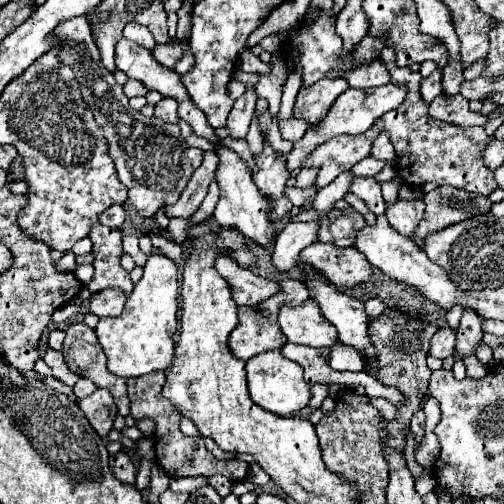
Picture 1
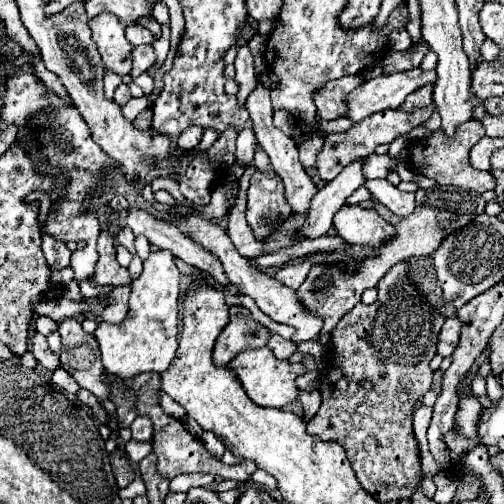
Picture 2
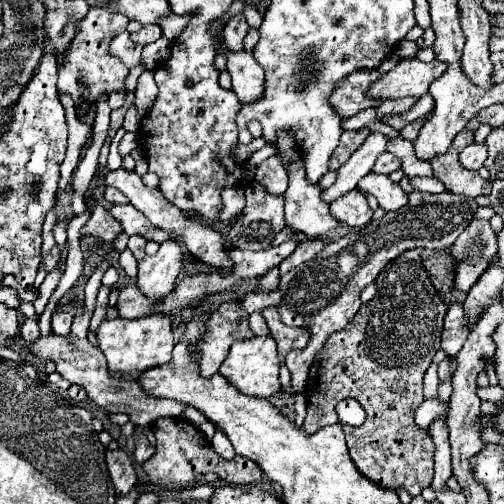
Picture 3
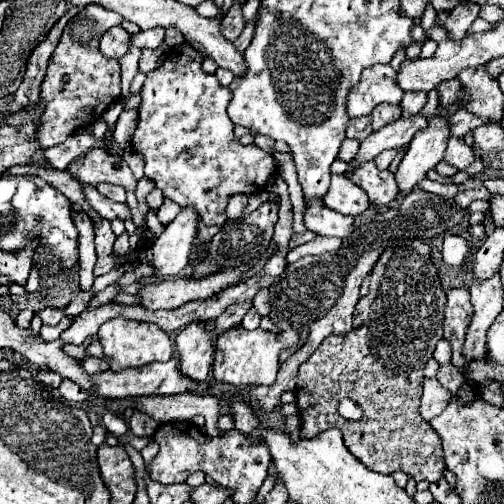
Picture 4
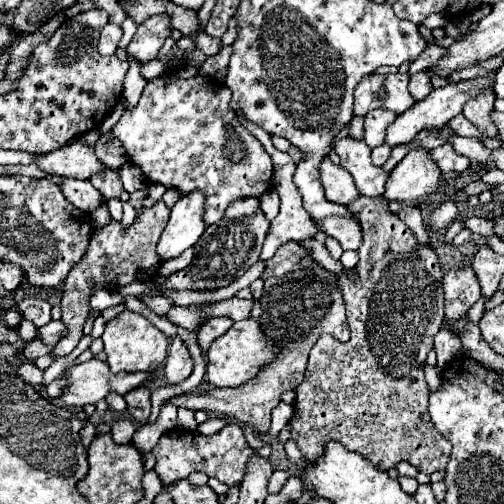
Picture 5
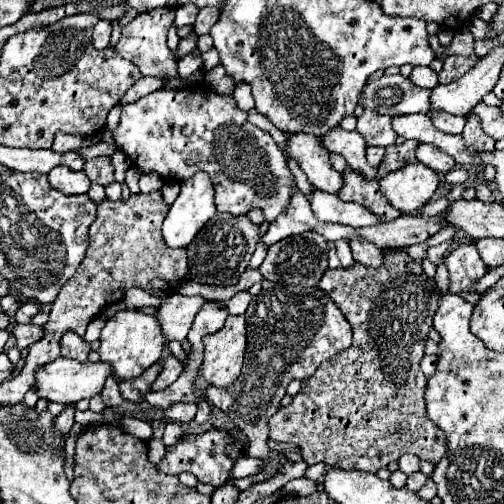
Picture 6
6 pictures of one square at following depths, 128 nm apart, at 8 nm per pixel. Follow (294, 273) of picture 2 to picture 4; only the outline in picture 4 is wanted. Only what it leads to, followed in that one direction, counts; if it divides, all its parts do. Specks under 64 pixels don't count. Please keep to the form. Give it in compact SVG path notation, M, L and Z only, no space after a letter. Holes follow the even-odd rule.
M316 236L312 242L306 242L294 250L290 250L286 254L286 262L292 264L296 262L298 258L302 256L308 256L308 254L326 254L326 252L336 252L338 248L342 246L342 240L336 240L336 238L320 238Z

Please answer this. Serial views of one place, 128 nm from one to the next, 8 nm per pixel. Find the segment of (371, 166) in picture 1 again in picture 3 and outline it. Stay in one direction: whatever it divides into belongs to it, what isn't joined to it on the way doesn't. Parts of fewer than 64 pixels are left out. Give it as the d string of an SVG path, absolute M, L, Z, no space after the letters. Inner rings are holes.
M382 152L382 156L376 160L372 172L376 172L376 174L392 174L398 168L400 168L400 158L396 158L390 152Z

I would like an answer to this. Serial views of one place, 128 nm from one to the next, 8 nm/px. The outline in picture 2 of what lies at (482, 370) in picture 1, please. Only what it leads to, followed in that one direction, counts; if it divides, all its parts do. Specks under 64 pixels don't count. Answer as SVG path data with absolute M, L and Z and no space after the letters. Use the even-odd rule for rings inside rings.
M480 372L472 374L472 378L470 378L470 390L476 396L486 396L486 380L482 378Z

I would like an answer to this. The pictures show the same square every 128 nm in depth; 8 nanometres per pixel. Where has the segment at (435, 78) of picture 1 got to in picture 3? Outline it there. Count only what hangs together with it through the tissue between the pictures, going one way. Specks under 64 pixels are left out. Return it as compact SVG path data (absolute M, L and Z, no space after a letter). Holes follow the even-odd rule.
M404 98L404 100L386 100L386 102L382 102L382 104L376 108L376 112L380 112L380 116L402 114L402 112L406 112L408 108L412 108L414 104L416 104L416 100L408 100L408 98Z

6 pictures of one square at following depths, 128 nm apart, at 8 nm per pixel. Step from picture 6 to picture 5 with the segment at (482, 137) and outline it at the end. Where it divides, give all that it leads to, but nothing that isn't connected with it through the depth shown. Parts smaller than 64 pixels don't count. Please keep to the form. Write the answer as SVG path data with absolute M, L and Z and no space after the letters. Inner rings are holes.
M482 88L474 98L466 100L464 112L462 112L470 122L474 122L480 128L484 136L492 136L492 138L498 136L496 124L492 124L492 118L490 118L494 110L494 100L496 100L496 94L492 92L492 88Z

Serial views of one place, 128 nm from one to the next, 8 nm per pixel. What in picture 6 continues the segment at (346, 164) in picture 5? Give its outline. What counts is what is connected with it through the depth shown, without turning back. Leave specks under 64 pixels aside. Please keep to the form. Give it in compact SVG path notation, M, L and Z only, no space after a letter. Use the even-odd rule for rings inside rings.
M336 126L322 138L322 144L326 146L328 152L336 152L336 154L344 156L350 170L362 172L362 176L368 180L382 180L378 176L378 170L366 162L368 146L366 146L366 140L356 130L348 132L348 130Z

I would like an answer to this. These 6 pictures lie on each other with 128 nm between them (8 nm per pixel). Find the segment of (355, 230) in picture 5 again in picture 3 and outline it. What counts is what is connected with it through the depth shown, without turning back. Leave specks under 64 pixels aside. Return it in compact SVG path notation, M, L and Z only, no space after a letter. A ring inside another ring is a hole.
M300 158L282 164L290 178L288 190L284 192L288 226L298 232L304 232L306 236L324 236L330 234L336 226L340 226L340 222L330 216L328 204L322 202L320 188L316 184L308 184Z

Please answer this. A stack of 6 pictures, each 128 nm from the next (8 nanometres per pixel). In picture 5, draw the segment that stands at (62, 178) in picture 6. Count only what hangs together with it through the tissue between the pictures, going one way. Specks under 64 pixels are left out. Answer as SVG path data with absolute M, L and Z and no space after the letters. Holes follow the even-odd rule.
M64 180L60 186L68 202L72 202L76 208L84 212L92 212L98 206L102 206L106 200L96 192L96 188L90 184L90 180Z

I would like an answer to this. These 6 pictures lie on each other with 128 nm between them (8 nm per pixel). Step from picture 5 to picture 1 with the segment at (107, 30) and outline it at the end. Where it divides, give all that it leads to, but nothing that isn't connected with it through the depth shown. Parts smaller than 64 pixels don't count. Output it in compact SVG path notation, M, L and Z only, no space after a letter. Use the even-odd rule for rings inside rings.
M174 40L174 42L170 42L170 44L156 46L156 48L152 50L152 54L154 54L154 58L156 58L162 66L166 66L166 68L174 68L176 62L178 62L178 60L182 58L182 54L184 54L184 50L182 50L182 42L180 42L180 40Z

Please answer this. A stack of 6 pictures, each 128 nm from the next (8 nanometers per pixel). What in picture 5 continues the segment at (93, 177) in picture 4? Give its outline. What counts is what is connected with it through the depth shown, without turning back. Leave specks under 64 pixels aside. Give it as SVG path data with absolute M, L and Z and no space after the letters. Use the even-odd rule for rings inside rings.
M80 142L42 154L36 164L44 172L60 174L64 178L76 178L76 180L88 180L90 176L94 176L94 172L104 170L104 166L94 154L94 146Z

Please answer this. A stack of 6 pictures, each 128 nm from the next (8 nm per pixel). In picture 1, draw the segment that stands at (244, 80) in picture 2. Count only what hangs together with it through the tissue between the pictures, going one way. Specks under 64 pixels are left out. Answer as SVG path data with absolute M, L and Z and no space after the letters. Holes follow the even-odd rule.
M248 84L246 86L246 94L240 96L228 116L228 128L230 128L230 136L232 138L244 138L248 134L248 126L254 114L254 106L256 106L256 94L254 94L254 86ZM212 150L204 152L202 166L194 172L178 202L174 206L166 206L164 212L168 218L190 218L198 210L208 192L208 184L214 180L216 166L218 166L218 156Z

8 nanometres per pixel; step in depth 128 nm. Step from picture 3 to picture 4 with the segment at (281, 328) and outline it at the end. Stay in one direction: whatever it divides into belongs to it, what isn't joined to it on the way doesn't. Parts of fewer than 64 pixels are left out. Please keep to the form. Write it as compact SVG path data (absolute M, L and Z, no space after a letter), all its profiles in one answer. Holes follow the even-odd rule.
M262 288L258 290L258 294L254 296L254 308L260 316L268 316L270 314L270 296L268 296L268 290Z

